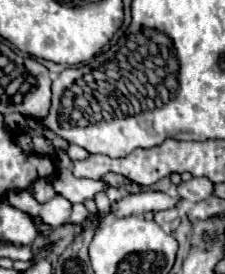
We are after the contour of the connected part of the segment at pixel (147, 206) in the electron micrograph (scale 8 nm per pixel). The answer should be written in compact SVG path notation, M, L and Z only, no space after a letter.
M142 191L142 193L136 193L136 195L130 195L130 197L124 197L116 203L112 203L112 209L114 209L114 215L118 217L124 217L124 215L142 215L146 211L160 211L160 209L170 209L176 205L176 199L172 199L170 195L166 193L160 193L160 191Z

